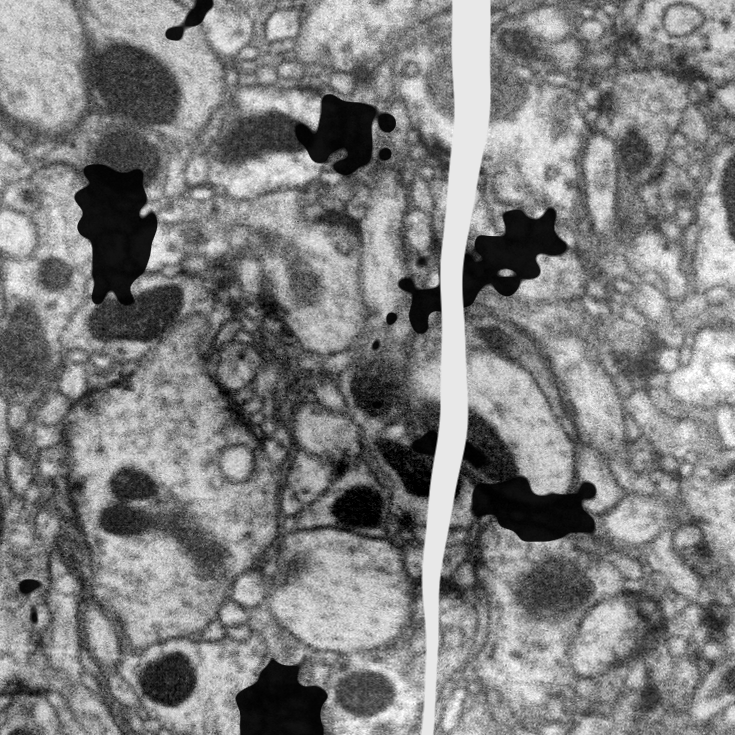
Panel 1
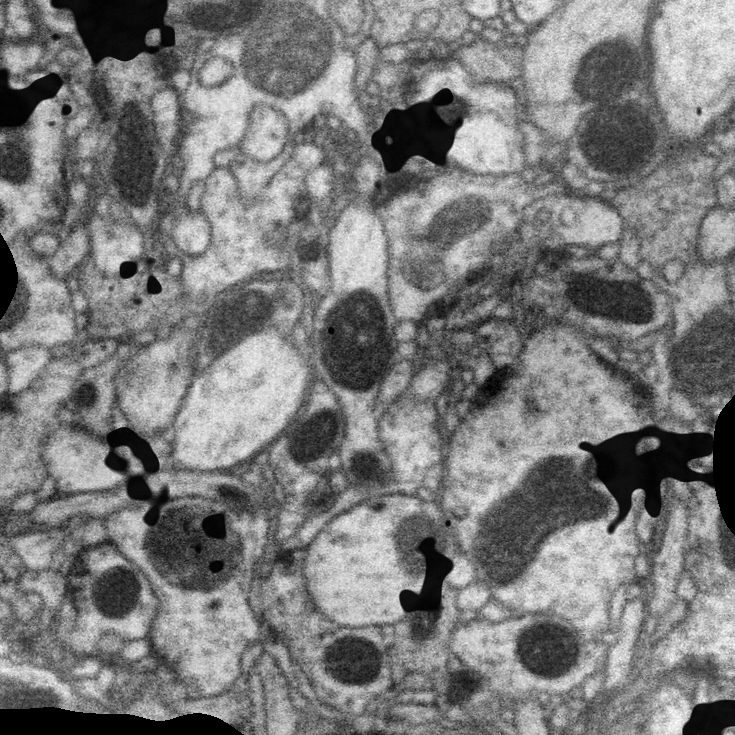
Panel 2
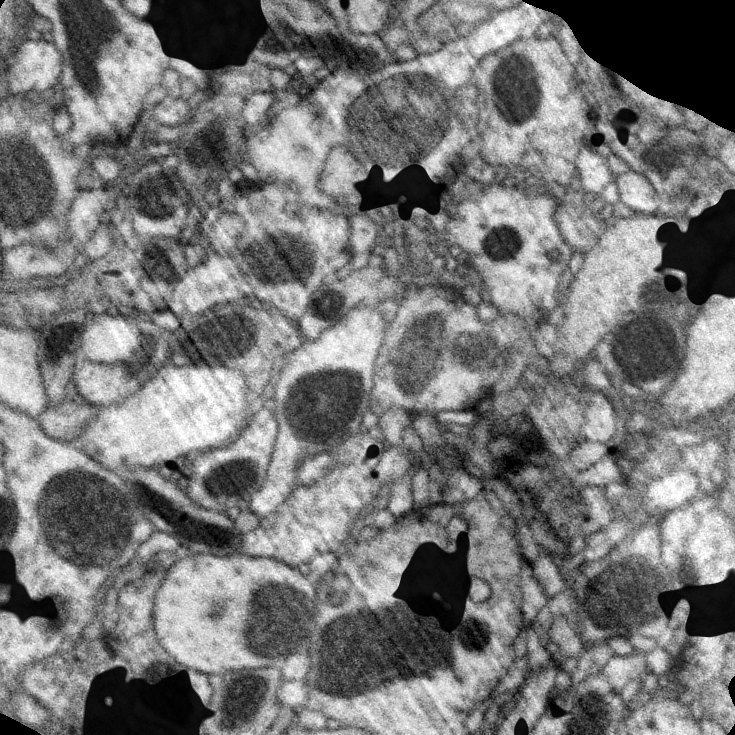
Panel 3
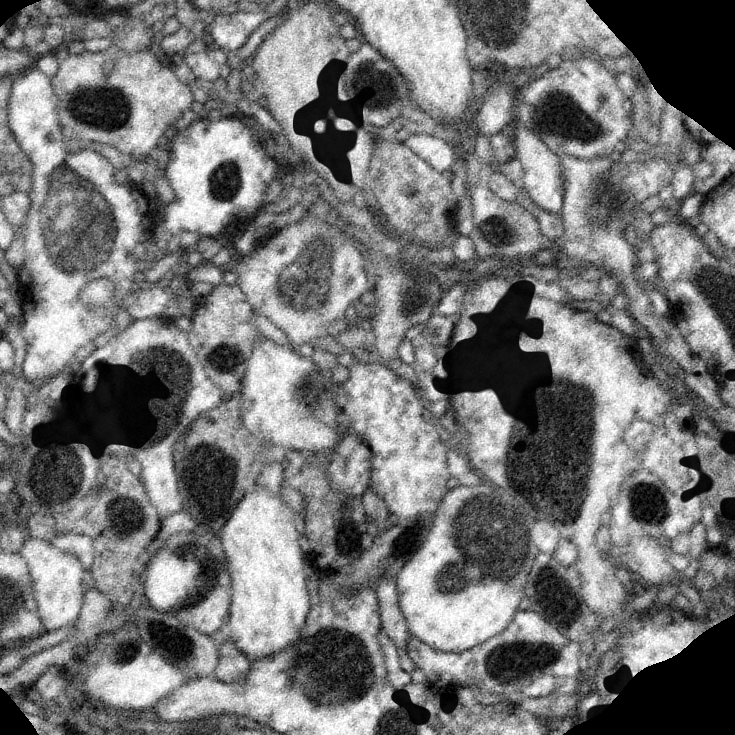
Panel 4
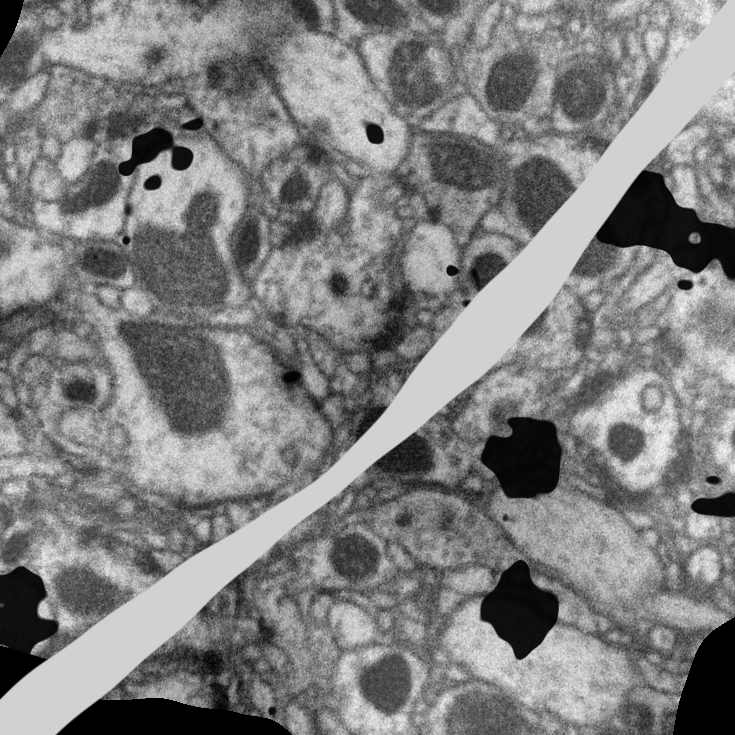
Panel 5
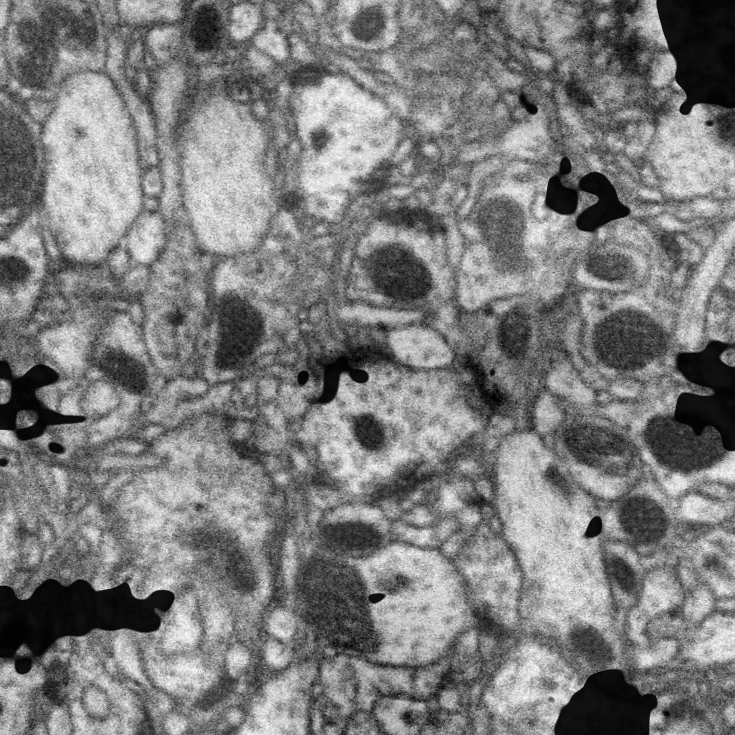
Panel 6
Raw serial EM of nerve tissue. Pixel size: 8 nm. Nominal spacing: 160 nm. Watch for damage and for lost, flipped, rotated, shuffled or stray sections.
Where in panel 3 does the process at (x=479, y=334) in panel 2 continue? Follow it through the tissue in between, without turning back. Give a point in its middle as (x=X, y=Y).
(x=461, y=487)

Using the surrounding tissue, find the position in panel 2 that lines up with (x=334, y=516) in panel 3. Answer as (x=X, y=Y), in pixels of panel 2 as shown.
(x=419, y=429)

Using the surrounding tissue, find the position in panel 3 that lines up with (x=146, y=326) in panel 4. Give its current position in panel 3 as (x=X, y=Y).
(x=334, y=223)

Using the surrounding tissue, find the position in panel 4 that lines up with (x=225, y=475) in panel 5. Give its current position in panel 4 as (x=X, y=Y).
(x=570, y=346)

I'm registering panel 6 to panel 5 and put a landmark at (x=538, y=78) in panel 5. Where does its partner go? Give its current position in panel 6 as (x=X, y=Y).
(x=627, y=318)

